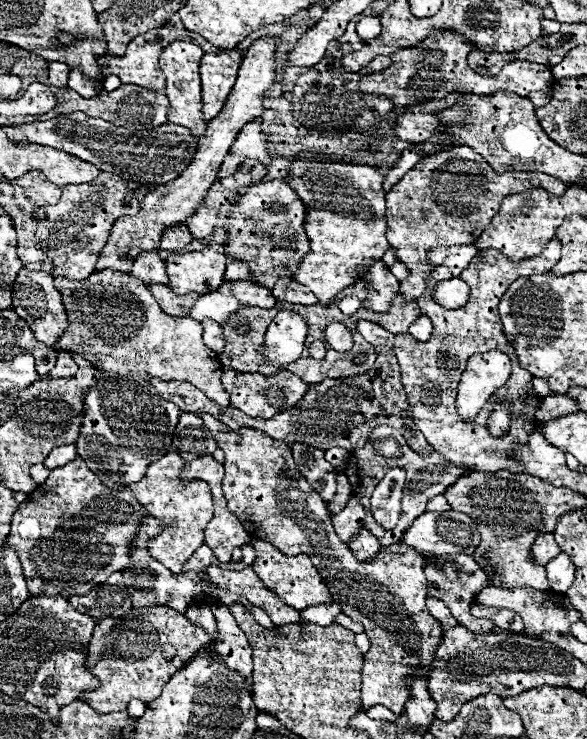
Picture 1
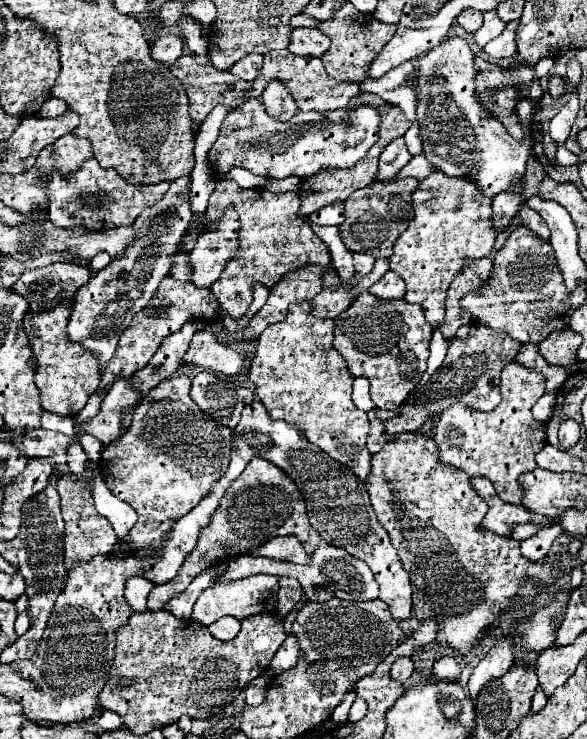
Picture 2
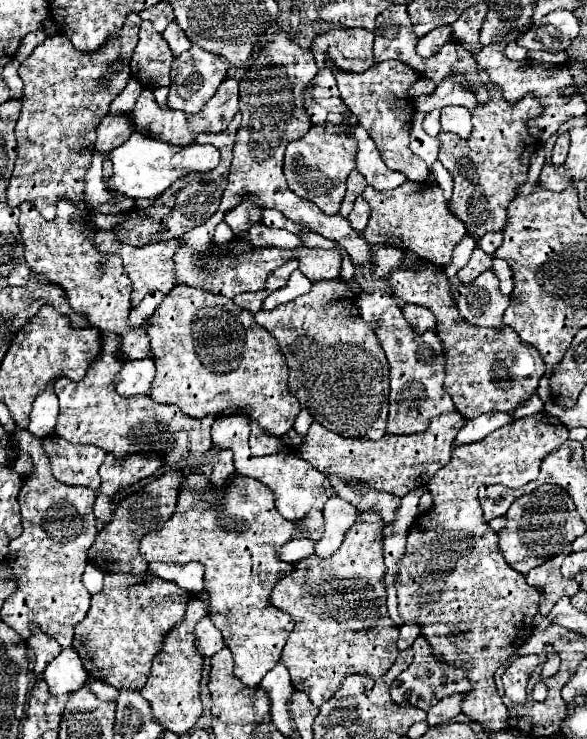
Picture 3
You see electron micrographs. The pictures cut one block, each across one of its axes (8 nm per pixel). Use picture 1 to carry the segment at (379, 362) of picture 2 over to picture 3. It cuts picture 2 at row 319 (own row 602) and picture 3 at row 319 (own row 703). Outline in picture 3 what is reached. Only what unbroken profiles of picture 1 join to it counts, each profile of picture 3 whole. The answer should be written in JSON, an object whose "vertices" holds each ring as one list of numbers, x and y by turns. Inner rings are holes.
{"vertices":[[376,290,372,294,360,292,358,308,362,320,374,330,390,364,390,414,386,432,420,434,428,428,434,416,456,412,454,402,442,388,446,356,440,336,434,330,426,330,422,334,412,330,412,326,402,316,396,298,384,290]]}

